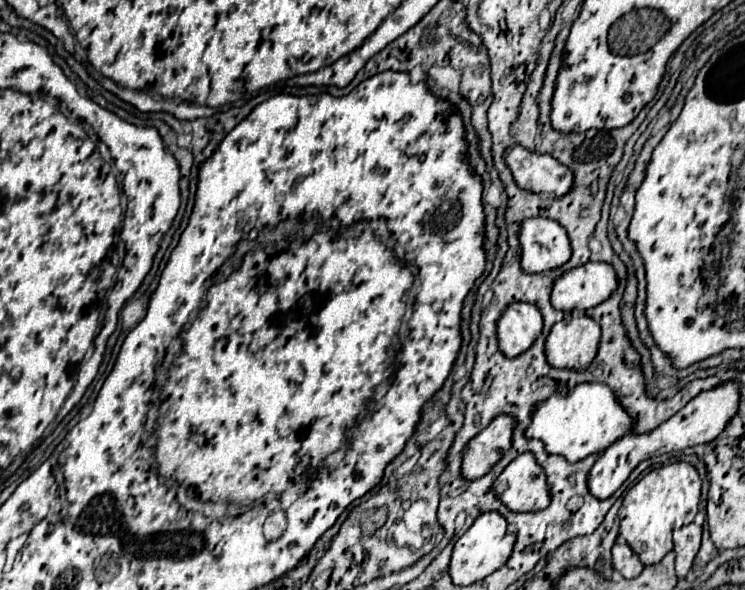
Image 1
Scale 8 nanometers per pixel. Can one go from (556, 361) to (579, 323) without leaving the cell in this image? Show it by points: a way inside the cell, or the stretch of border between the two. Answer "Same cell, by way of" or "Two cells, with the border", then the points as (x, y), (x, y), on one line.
Same cell, by way of (556, 345)

